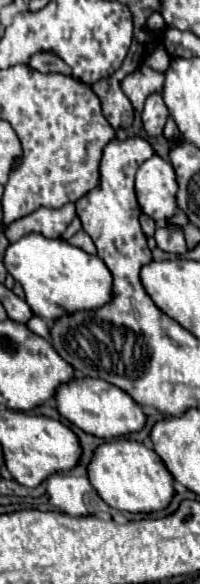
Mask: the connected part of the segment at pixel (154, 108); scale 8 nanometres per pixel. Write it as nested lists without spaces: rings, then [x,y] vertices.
[[[156,92],[156,94],[150,94],[146,98],[146,106],[142,110],[142,122],[144,122],[144,128],[150,136],[160,136],[162,134],[162,128],[168,119],[168,108],[162,100],[162,94]]]

